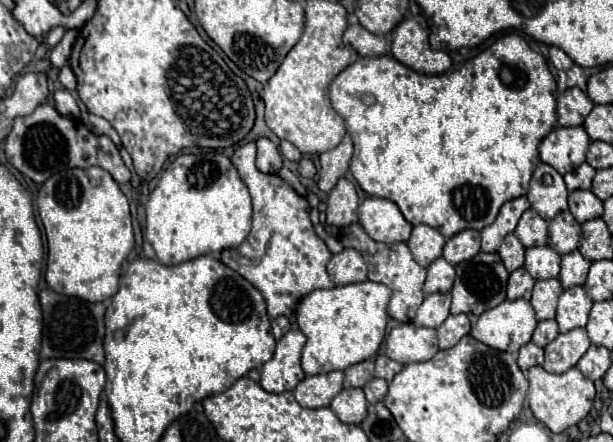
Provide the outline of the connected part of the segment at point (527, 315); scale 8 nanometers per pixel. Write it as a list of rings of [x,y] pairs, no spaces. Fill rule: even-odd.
[[[504,301],[498,307],[484,311],[470,335],[498,351],[516,353],[532,339],[536,323],[536,315],[528,301]]]

